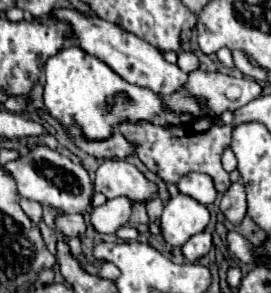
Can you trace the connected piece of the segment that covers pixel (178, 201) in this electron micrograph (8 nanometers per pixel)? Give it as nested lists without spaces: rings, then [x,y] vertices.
[[[178,194],[174,198],[168,200],[168,204],[164,206],[164,212],[160,216],[160,230],[162,230],[162,236],[164,240],[170,244],[170,246],[184,246],[188,238],[192,238],[194,234],[200,234],[206,224],[210,222],[210,212],[196,200],[192,200],[190,196],[184,196],[184,194]]]

